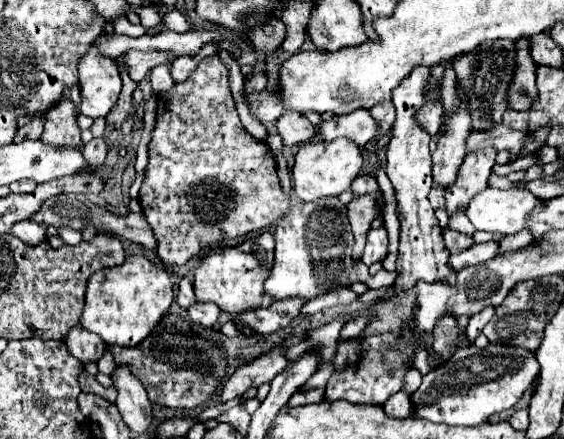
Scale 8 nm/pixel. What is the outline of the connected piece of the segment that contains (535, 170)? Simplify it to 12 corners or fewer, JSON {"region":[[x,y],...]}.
{"region":[[540,165],[531,166],[524,178],[515,183],[515,187],[522,187],[534,179],[543,177]]}

